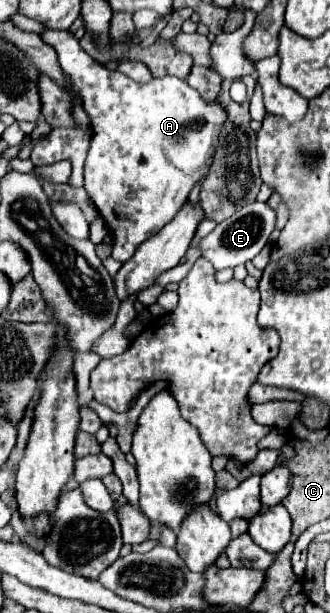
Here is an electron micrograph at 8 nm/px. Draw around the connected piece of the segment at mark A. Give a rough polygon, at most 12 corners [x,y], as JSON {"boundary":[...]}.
{"boundary":[[67,31],[85,189],[128,261],[207,173],[225,111],[135,83]]}

